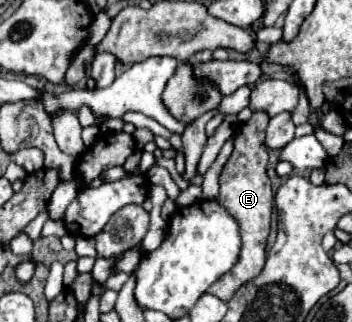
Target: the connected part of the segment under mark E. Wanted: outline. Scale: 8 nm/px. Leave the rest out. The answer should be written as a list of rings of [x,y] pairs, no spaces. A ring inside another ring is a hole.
[[[254,112],[252,118],[240,126],[238,134],[234,136],[234,152],[220,174],[220,194],[216,200],[238,222],[240,238],[242,238],[238,262],[232,266],[230,272],[226,272],[220,280],[216,280],[212,288],[208,288],[208,294],[224,302],[228,302],[244,282],[258,276],[266,260],[266,238],[270,232],[270,214],[272,214],[272,204],[274,204],[270,180],[266,176],[268,150],[264,144],[264,132],[266,132],[268,120],[270,118],[266,112]]]

